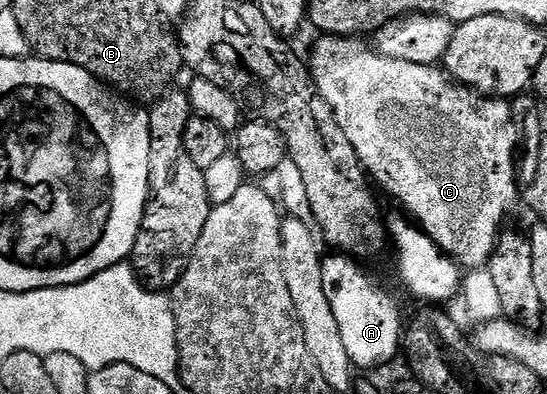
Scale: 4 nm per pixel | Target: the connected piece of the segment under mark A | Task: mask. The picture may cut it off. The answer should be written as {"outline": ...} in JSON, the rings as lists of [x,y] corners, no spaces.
{"outline":[[[329,254],[322,259],[323,266],[323,290],[327,293],[327,302],[331,305],[331,311],[335,314],[335,323],[339,326],[339,335],[343,338],[343,347],[347,350],[347,358],[353,363],[354,369],[361,370],[361,368],[377,368],[380,364],[389,364],[393,360],[393,355],[399,352],[403,344],[403,320],[401,324],[401,308],[360,268],[356,259],[350,258],[344,254]]]}

